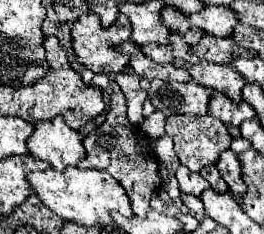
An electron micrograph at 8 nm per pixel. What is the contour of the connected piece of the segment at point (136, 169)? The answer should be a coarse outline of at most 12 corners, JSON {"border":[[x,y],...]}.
{"border":[[115,80],[107,120],[85,140],[79,168],[105,170],[127,190],[143,218],[161,188],[157,158],[141,128],[127,120]]}

